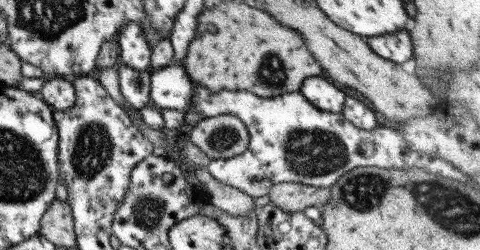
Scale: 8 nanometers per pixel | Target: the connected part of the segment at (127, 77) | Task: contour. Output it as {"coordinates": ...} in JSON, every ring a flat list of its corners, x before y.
{"coordinates":[[118,63,116,75,118,76,118,89,125,102,136,110,150,104,148,95,150,71,136,71,123,63]]}

